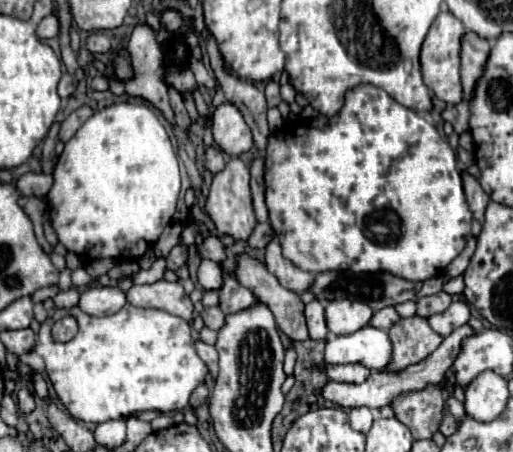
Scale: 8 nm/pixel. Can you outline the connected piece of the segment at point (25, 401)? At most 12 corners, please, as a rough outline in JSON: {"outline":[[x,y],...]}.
{"outline":[[26,387],[18,391],[22,413],[34,411],[34,395]]}

